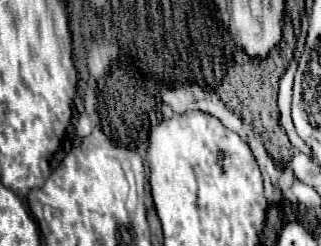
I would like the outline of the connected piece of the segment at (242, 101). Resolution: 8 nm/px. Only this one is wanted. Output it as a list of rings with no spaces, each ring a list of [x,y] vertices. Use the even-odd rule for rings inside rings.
[[[283,38],[279,44],[280,50],[276,48],[268,58],[264,60],[254,60],[250,56],[246,56],[242,50],[236,50],[234,52],[234,62],[227,69],[222,80],[222,86],[218,90],[220,98],[224,100],[226,106],[234,108],[234,112],[240,116],[241,120],[245,123],[252,125],[255,132],[260,134],[264,139],[264,146],[268,150],[268,154],[273,158],[276,164],[286,164],[290,160],[290,142],[288,142],[288,136],[286,132],[280,128],[280,114],[277,106],[277,96],[279,90],[279,80],[282,78],[282,74],[286,72],[286,64],[290,63],[294,57],[294,50],[287,44]],[[280,51],[281,57],[280,58]],[[282,59],[284,62],[282,62]],[[276,158],[282,158],[284,160],[276,160]]]

